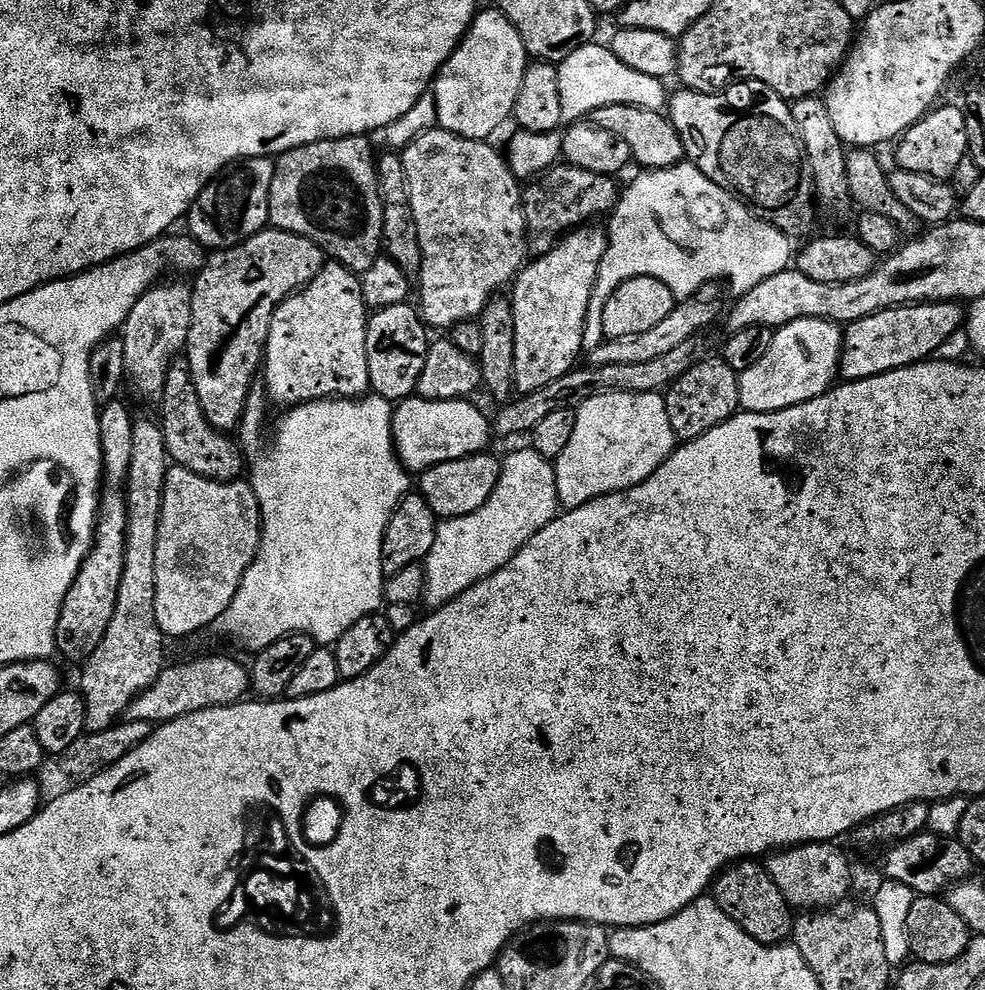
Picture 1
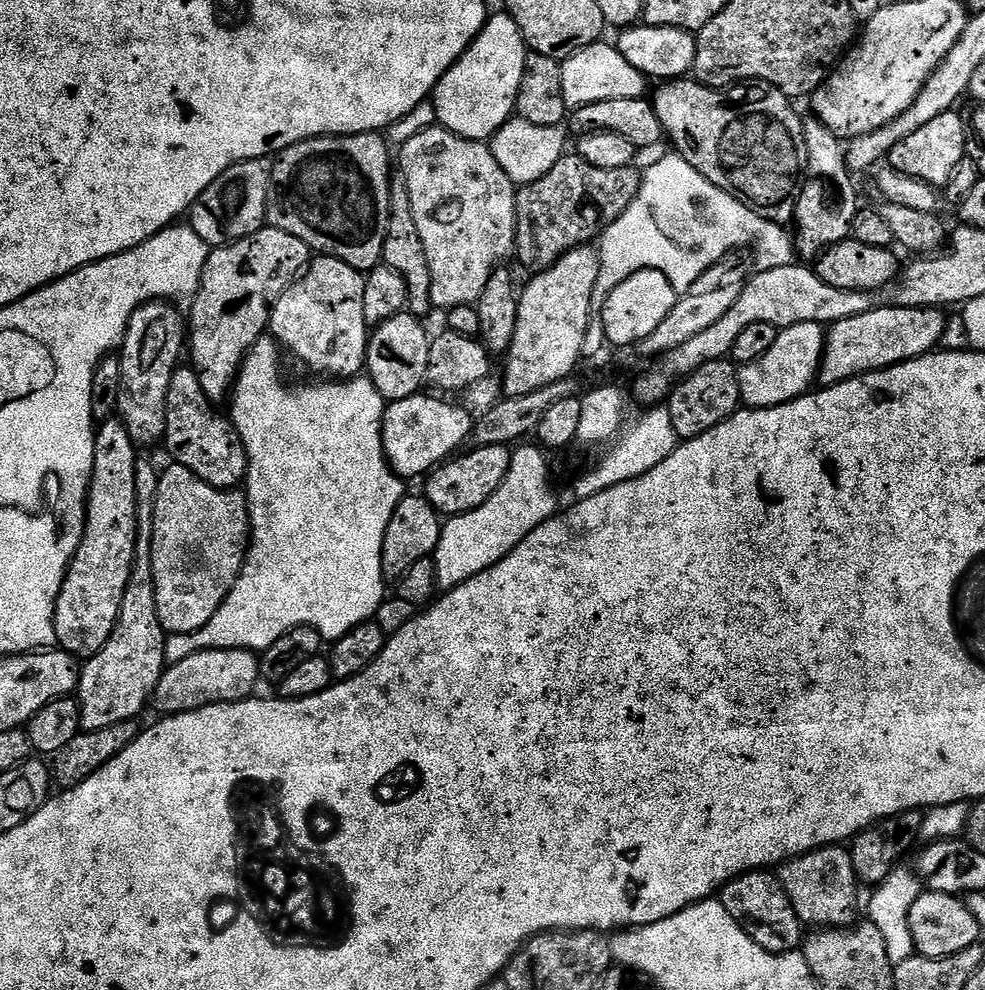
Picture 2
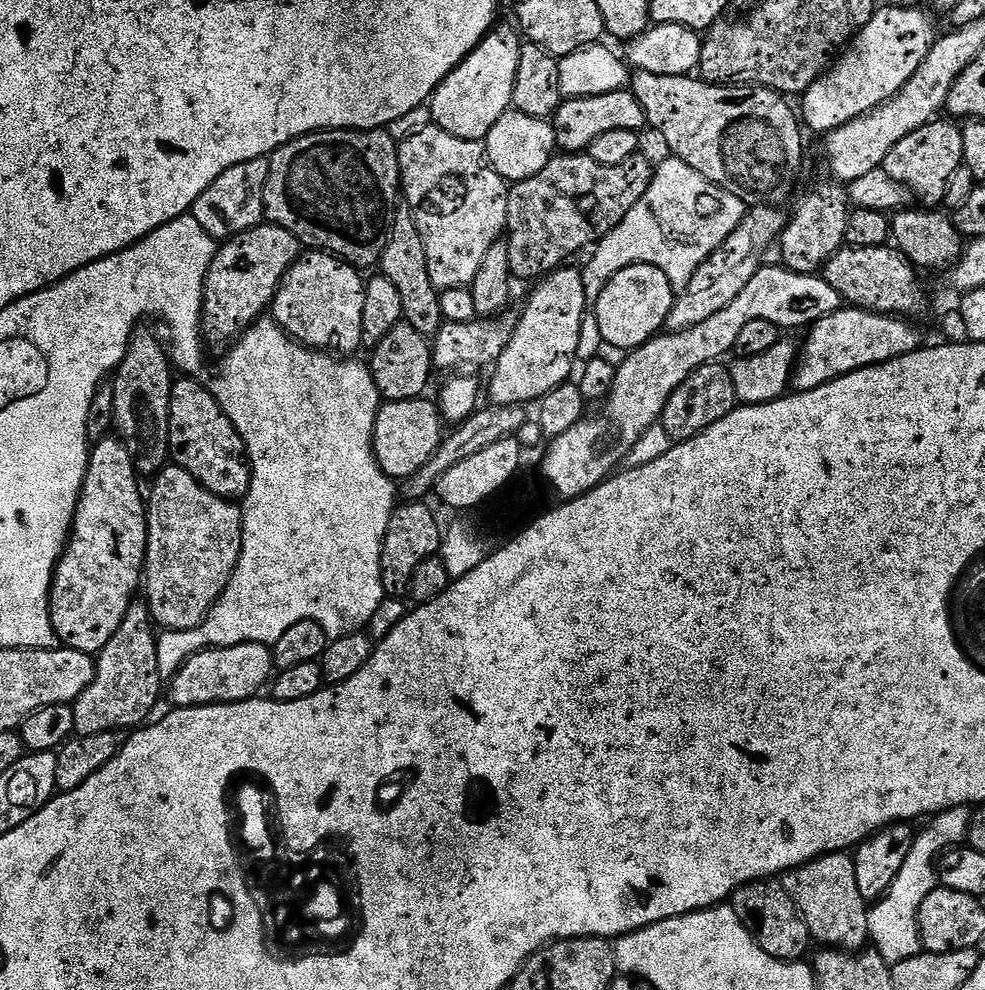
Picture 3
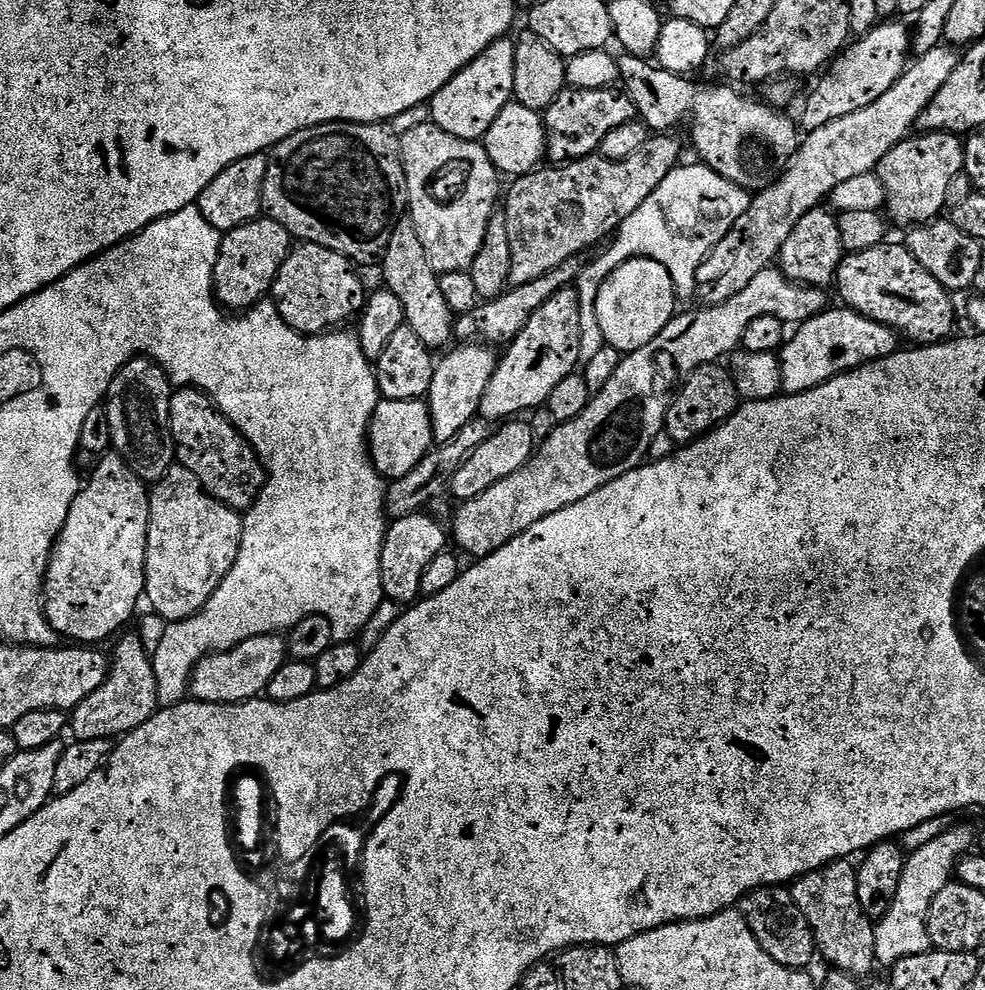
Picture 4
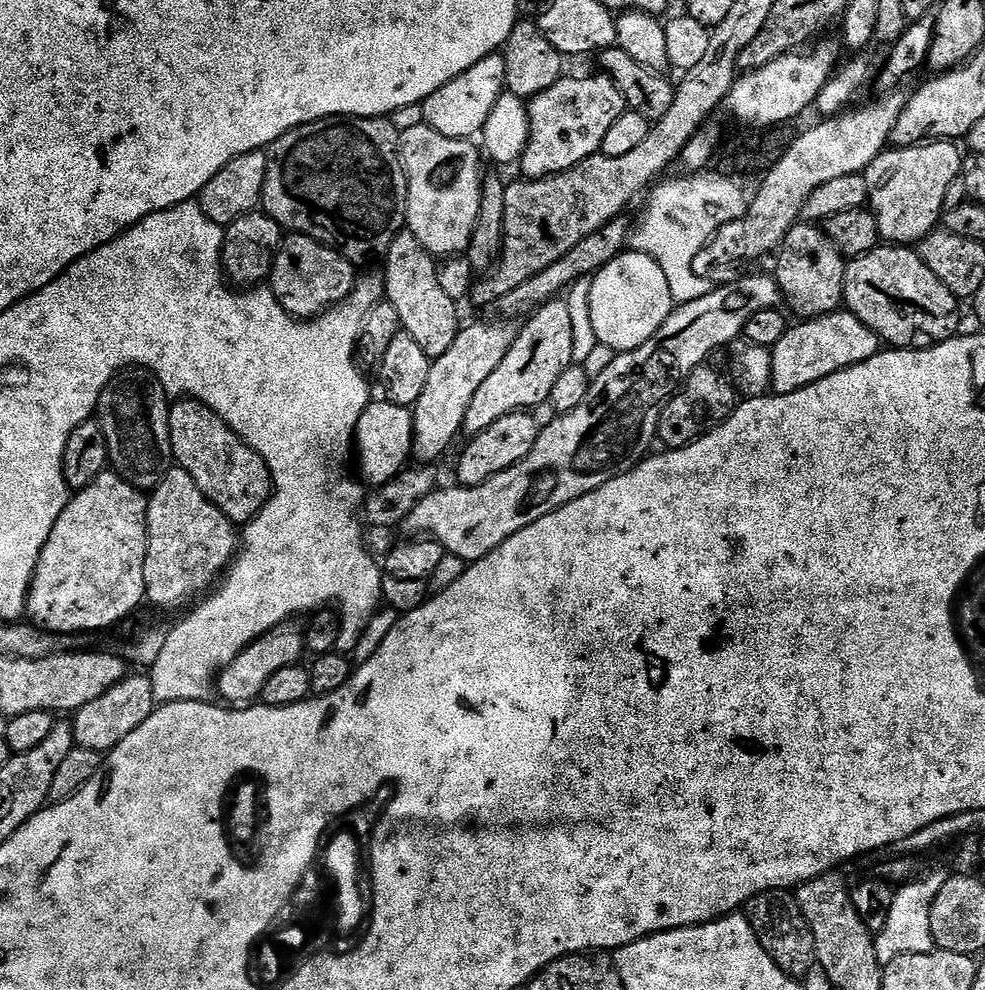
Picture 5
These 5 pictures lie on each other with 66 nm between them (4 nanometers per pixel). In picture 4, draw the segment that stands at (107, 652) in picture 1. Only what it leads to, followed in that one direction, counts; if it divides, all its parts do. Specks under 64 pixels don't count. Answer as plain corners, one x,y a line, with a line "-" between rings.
136,636
119,637
120,645
116,648
116,653
111,653
110,667
106,682
90,694
90,698
82,701
77,708
71,709
70,712
70,732
76,740
110,740
115,741
117,738
123,738
129,732
138,730
148,719
158,711
158,701
156,698
156,679
154,678
154,666
149,649
144,649
144,644

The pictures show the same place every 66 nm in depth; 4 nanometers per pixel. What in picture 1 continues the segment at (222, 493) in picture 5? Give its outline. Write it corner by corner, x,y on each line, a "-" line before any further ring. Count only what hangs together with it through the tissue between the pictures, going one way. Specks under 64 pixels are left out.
176,362
168,369
164,394
158,401
158,407
161,412
158,423
164,431
168,459
173,465
202,474
202,478
225,482
245,475
246,456
241,445
231,435
219,432
206,418
187,363

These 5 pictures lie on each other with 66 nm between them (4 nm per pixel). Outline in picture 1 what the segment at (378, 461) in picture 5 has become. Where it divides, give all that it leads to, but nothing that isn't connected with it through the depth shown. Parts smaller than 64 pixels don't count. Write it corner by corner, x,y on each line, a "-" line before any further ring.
415,395
407,400
399,401
392,413
392,437
396,443
396,455
409,473
419,474
427,468
438,466
442,462
454,462
458,456
476,456
485,451
488,443
494,440
494,428
484,417
484,412
471,399
462,400
423,400

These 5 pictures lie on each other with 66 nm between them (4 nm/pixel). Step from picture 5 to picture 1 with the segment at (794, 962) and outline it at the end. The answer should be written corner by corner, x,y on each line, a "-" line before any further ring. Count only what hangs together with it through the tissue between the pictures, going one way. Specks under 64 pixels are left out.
755,859
737,860
729,864
719,876
716,877
711,889
711,899
718,907
750,938
763,944
783,944
791,937
794,923
794,910
786,902
782,890
774,886
774,878
770,878
767,867

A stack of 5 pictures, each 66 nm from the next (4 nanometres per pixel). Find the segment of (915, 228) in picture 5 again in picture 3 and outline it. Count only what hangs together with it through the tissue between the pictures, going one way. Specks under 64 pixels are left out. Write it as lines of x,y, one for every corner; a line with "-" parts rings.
937,118
902,138
902,142
890,150
882,167
894,182
903,184
915,199
917,196
921,205
940,206
946,194
946,182
950,182
954,170
962,167
963,162
961,125
948,118

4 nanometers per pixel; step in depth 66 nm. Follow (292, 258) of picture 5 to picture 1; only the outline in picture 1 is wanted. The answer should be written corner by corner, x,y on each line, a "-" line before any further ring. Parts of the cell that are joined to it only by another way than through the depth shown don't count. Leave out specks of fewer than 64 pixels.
328,262
305,288
287,296
276,307
262,361
262,384
264,380
263,387
271,403
273,400
274,403
281,404
281,409
287,410
296,407
297,404
309,404
315,400
359,398
369,391
366,330
370,309
363,303
360,276
346,266

